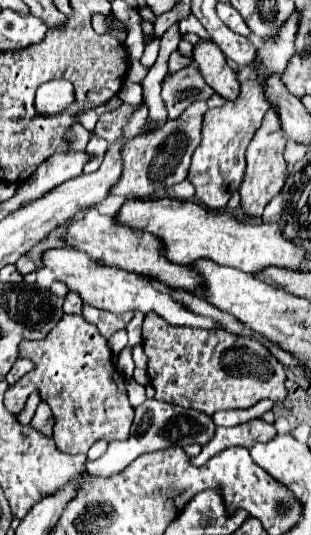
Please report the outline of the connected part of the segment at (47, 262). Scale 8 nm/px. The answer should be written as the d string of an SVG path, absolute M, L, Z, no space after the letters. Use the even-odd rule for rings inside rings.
M58 248L58 250L48 250L42 256L44 266L48 266L56 280L64 282L70 290L78 292L80 298L84 300L84 304L90 304L94 308L102 308L114 314L122 314L122 312L144 312L144 314L158 314L160 318L164 318L170 326L188 326L188 328L200 328L200 330L218 330L222 328L222 324L214 318L208 316L200 316L190 312L184 304L176 302L170 294L160 292L152 286L150 278L142 276L142 274L134 274L122 268L114 268L114 266L106 266L96 262L94 258L90 258L88 254L74 250L74 248Z

